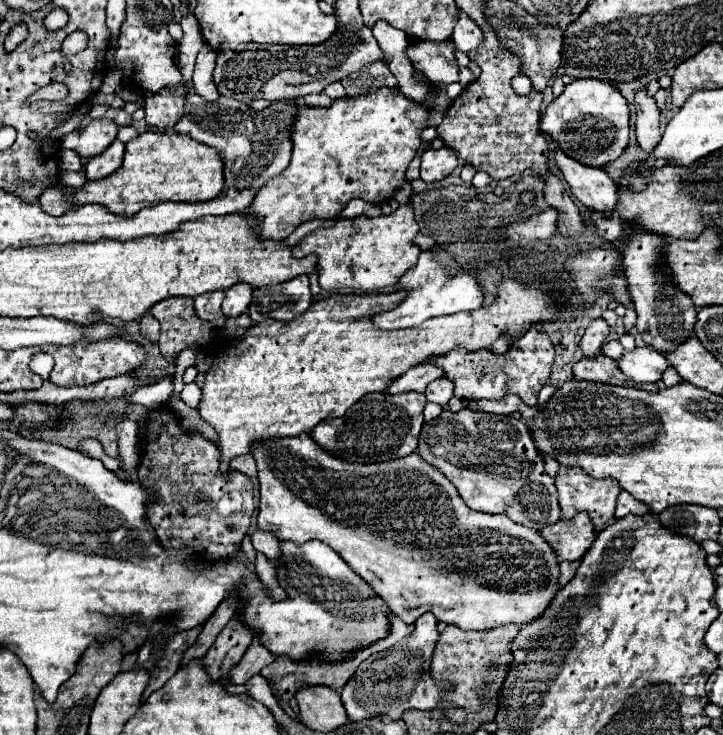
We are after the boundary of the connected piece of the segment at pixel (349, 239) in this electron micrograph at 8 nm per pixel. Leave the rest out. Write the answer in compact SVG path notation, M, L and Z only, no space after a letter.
M410 182L395 191L398 209L390 215L380 215L378 219L356 217L356 219L338 219L332 227L320 227L308 233L294 249L294 257L306 257L316 253L318 263L318 283L326 291L354 287L362 291L376 291L384 287L392 287L400 281L400 277L412 269L418 261L420 249L412 243L418 233L418 225L414 221L414 213L410 207L412 186Z

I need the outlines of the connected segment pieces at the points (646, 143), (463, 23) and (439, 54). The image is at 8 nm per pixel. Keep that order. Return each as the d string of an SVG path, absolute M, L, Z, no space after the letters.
M646 89L636 93L636 139L638 145L646 151L652 153L652 149L656 149L656 145L660 143L660 111L656 107L654 97L650 97L646 93Z
M458 11L458 21L456 21L456 27L452 33L452 41L454 41L456 49L468 53L482 43L482 31L466 13Z
M418 41L418 45L410 43L406 53L414 69L426 75L434 85L446 87L458 81L458 63L454 59L452 41Z

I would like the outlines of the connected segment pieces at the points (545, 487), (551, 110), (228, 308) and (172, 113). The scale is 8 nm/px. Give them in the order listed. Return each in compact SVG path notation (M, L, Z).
M462 409L458 413L442 411L440 417L428 421L422 427L418 453L430 465L436 465L456 485L460 497L470 509L484 513L502 513L530 529L542 529L544 525L552 525L562 519L554 479L544 471L544 461L536 451L526 425L512 415L494 415L472 409Z
M576 79L566 85L564 93L558 99L550 103L540 119L540 129L548 133L572 159L590 167L604 167L616 161L628 147L628 123L628 101L616 87L598 79Z
M238 283L232 285L230 289L224 291L224 303L222 303L222 311L226 317L238 317L240 313L244 313L250 305L252 299L252 289L246 283Z
M180 87L176 93L148 93L144 101L146 111L146 123L158 129L172 129L182 115L182 107L186 101L184 87Z

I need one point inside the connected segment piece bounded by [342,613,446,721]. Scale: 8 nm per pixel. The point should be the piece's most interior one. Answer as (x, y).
(388, 683)

